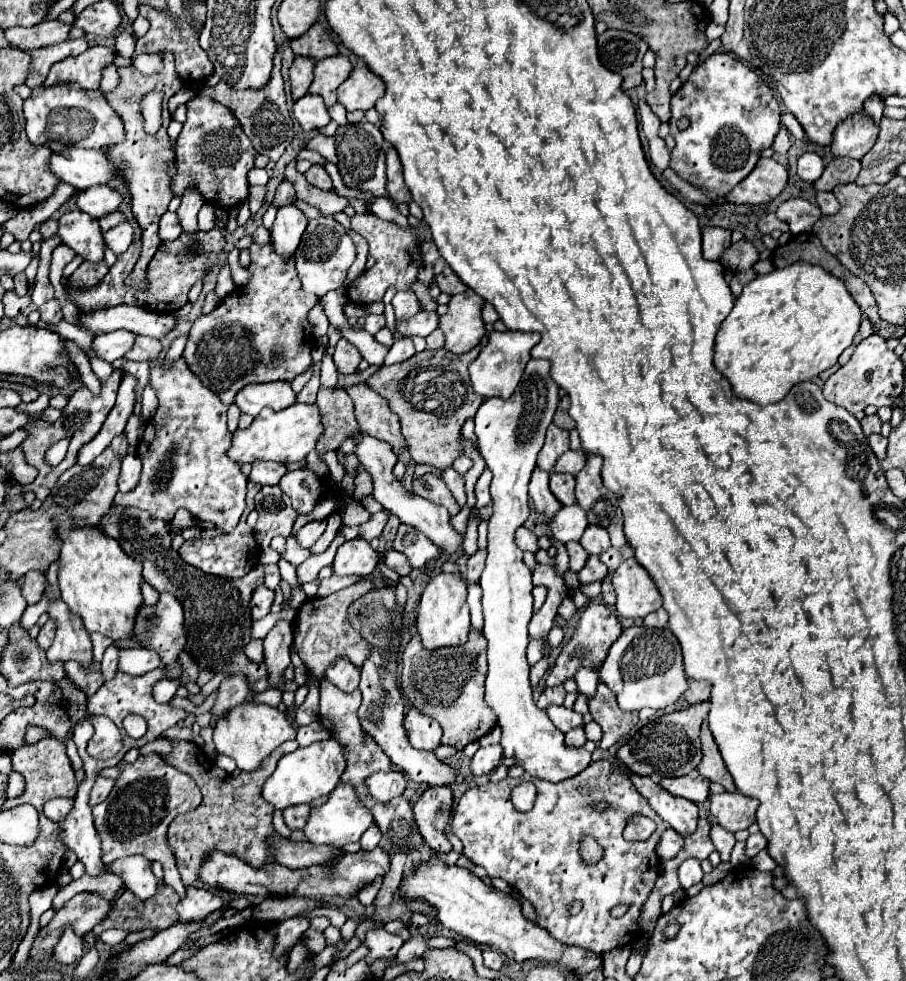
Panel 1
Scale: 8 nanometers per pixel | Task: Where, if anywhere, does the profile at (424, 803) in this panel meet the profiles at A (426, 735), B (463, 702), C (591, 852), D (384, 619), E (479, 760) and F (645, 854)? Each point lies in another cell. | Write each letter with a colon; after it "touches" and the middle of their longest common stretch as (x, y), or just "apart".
A: apart
B: apart
C: apart
D: touches (439, 785)
E: apart
F: touches (451, 815)

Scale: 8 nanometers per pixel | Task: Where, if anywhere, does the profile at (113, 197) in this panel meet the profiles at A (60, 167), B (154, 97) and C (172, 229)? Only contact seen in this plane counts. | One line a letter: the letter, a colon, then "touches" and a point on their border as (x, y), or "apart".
A: touches (91, 186)
B: apart
C: apart

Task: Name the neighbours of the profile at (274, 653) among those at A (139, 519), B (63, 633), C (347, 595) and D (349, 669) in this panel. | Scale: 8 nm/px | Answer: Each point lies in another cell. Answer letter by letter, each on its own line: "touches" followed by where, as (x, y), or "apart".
A: touches (268, 674)
B: apart
C: touches (292, 632)
D: apart

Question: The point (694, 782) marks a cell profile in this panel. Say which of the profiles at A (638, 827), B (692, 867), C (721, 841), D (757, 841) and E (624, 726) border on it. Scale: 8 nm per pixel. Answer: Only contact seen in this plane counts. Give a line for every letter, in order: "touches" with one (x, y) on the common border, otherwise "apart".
A: apart
B: apart
C: apart
D: apart
E: apart

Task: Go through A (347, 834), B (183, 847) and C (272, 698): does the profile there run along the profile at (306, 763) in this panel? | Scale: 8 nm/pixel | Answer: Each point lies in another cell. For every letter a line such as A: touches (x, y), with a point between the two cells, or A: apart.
A: touches (333, 788)
B: touches (270, 775)
C: apart

